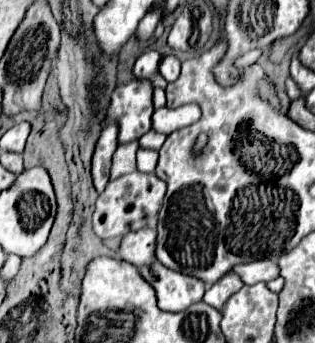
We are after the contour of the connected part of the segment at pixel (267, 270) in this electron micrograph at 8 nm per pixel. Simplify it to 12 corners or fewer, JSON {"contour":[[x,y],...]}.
{"contour":[[263,261],[237,265],[245,285],[269,283],[279,277],[277,263]]}

